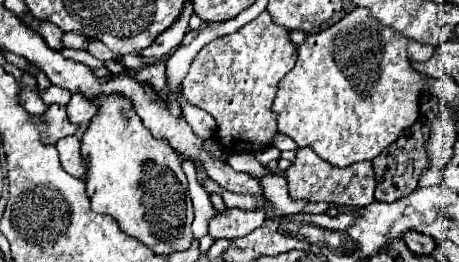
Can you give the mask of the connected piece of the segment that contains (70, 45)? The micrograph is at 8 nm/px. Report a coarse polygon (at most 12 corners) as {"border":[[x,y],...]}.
{"border":[[65,33],[63,43],[67,49],[87,49],[89,37]]}

